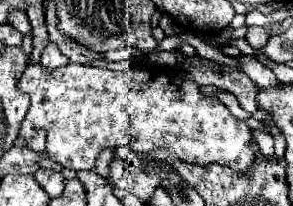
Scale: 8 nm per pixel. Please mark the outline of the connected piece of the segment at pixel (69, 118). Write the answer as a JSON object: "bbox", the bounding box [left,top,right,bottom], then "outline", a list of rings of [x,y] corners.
{"bbox":[17,64,253,172],"outline":[[[29,64],[17,88],[31,98],[19,136],[31,140],[39,130],[45,130],[47,156],[77,172],[95,170],[99,150],[117,146],[131,146],[135,152],[167,148],[181,160],[199,166],[221,164],[233,170],[253,166],[251,128],[237,120],[217,98],[201,94],[195,82],[179,78],[173,70],[135,68],[131,72],[113,72],[67,64],[63,70],[47,74],[39,64]]]}

